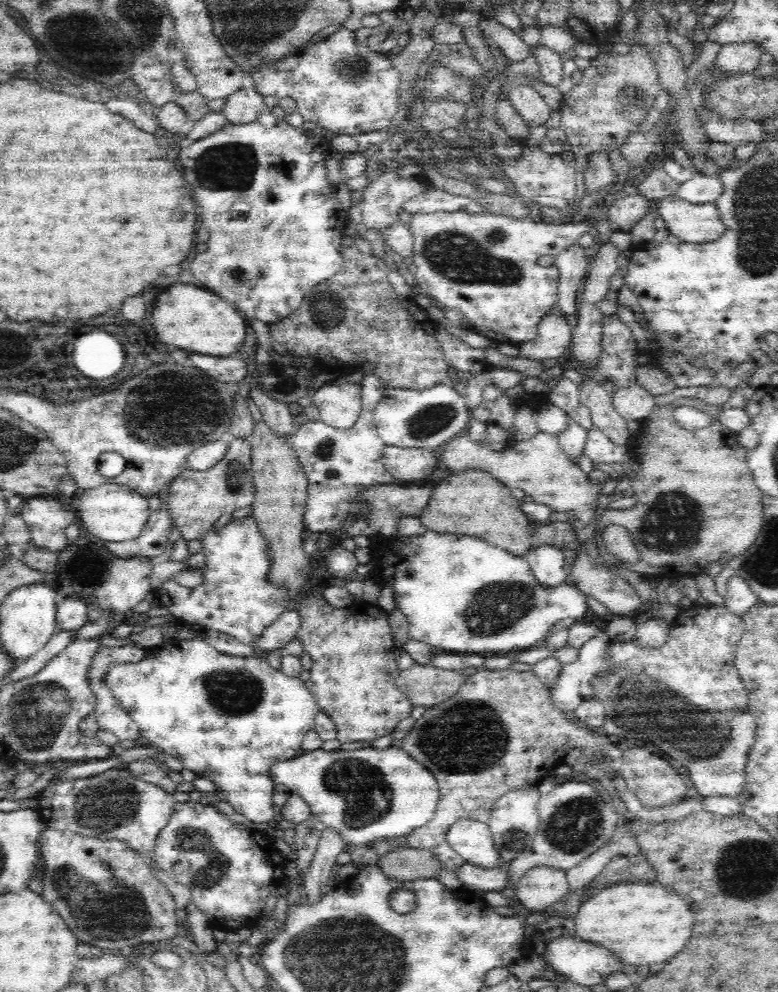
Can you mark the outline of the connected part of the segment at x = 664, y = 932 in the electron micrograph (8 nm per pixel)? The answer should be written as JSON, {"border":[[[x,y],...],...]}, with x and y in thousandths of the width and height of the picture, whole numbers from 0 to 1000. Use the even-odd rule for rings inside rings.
{"border":[[[802,888],[774,896],[740,923],[740,946],[787,959],[798,974],[833,974],[865,968],[884,952],[892,927],[887,913],[850,891]]]}

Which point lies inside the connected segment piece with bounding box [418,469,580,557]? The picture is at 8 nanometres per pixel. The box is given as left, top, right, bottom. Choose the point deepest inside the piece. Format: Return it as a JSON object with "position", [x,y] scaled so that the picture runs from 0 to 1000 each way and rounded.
{"position":[608,507]}

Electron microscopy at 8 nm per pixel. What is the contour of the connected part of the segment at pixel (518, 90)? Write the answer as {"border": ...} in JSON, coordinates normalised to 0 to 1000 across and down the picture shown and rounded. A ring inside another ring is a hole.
{"border":[[[680,85],[663,86],[656,93],[654,102],[680,127],[699,125],[707,119],[708,110],[699,99]]]}

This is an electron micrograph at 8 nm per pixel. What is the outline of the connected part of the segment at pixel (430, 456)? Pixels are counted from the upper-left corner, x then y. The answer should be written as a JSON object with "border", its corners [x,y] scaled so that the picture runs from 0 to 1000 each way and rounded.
{"border":[[[495,450],[490,467],[497,476],[515,485],[548,483],[566,469],[564,456],[540,452]]]}

